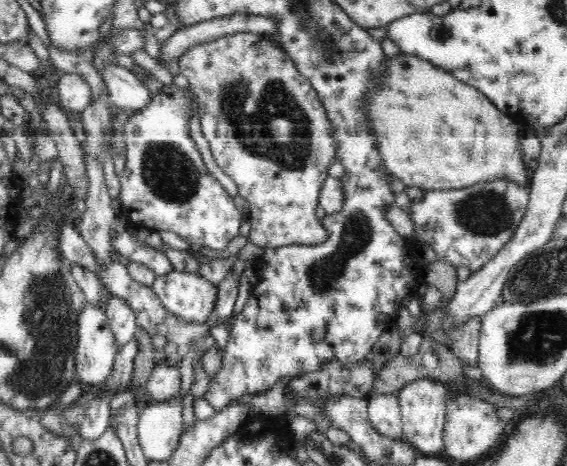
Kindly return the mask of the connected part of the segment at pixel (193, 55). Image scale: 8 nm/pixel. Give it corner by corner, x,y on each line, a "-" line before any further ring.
238,32
226,35
224,37
213,39
194,44
194,47
188,49
178,61
180,72
190,83
190,89
195,96
199,106
200,124
206,141
210,144
210,149
216,161
216,165
229,175
236,186
238,186
238,195
249,203
251,218
251,230
249,231
248,240
262,248
282,247
288,244
316,245
322,243
328,237
328,230
322,225
321,220
316,216
318,209
319,196
326,182
328,167
333,163
332,159
336,158
338,144
334,140
334,127
327,118
326,109
318,99
318,93
311,87
311,84
298,72
295,64
291,61
288,53
274,43
273,39
268,41
265,34

